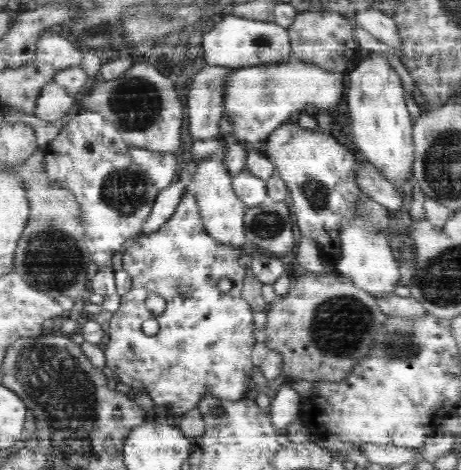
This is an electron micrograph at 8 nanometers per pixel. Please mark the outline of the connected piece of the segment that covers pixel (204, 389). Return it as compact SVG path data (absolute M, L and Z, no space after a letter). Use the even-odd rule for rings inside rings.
M190 186L183 191L175 214L159 230L141 235L123 248L122 268L131 275L132 286L127 294L121 296L119 309L113 313L109 322L109 342L103 350L105 365L113 370L119 385L131 386L133 392L147 392L155 405L168 406L177 418L195 408L205 397L238 401L251 396L251 370L254 366L251 356L257 341L253 335L254 311L242 297L247 268L237 261L241 253L241 249L220 245L209 237ZM221 278L229 278L233 282L228 292L217 289ZM151 292L163 296L167 303L165 312L160 316L155 316L145 306L145 299ZM150 319L159 323L158 332L152 336L141 329L143 322Z

